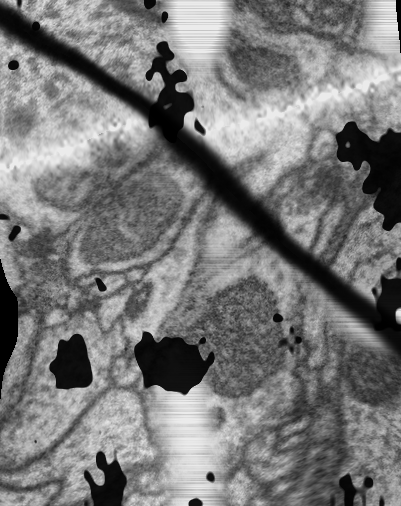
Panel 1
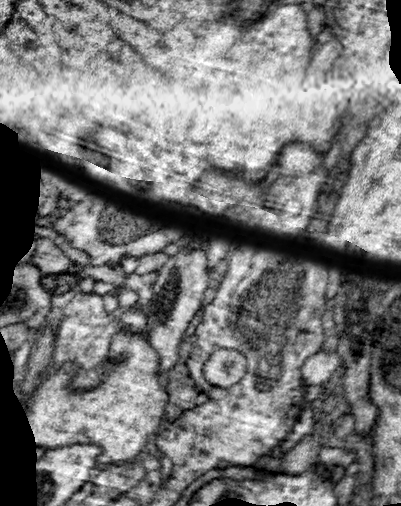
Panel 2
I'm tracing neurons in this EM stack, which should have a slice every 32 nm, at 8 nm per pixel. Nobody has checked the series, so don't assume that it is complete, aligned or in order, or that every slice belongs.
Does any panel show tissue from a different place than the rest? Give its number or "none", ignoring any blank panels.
none

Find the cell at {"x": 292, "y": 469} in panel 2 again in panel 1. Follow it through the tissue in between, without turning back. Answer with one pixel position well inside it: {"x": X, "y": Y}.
{"x": 239, "y": 489}

